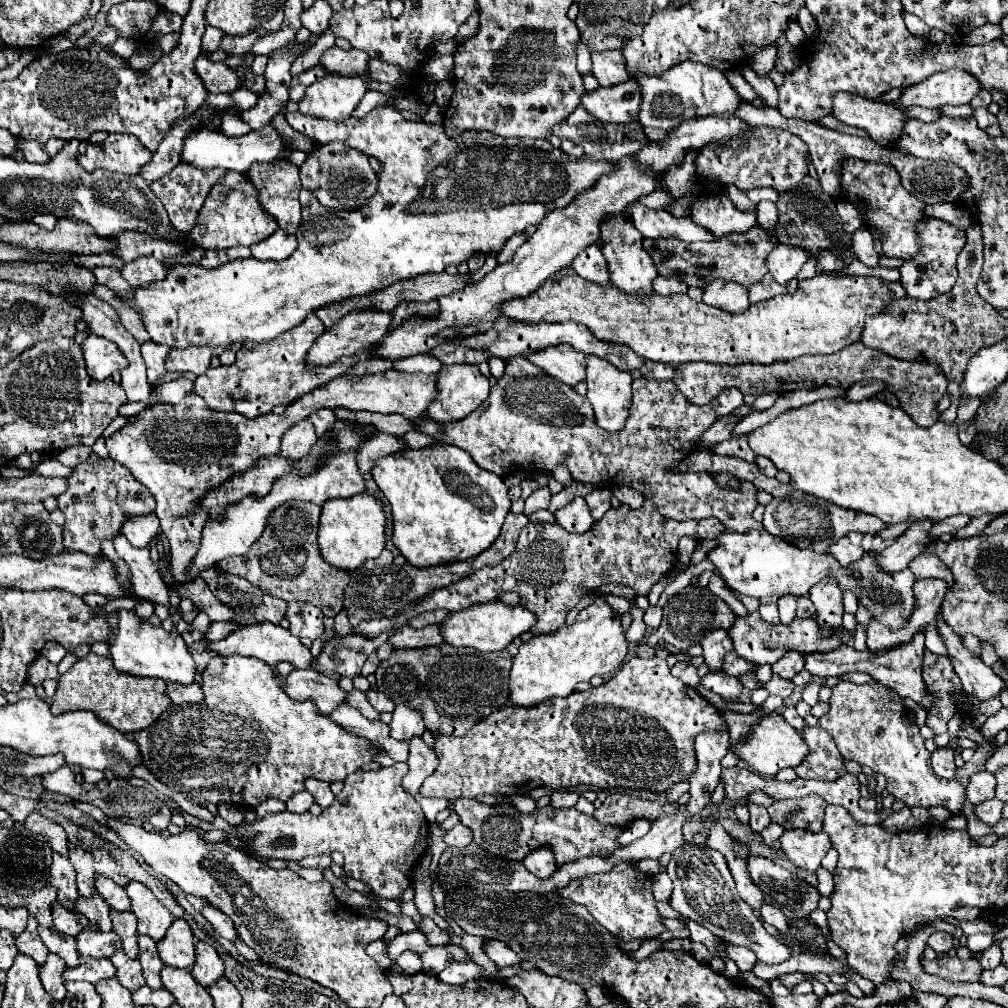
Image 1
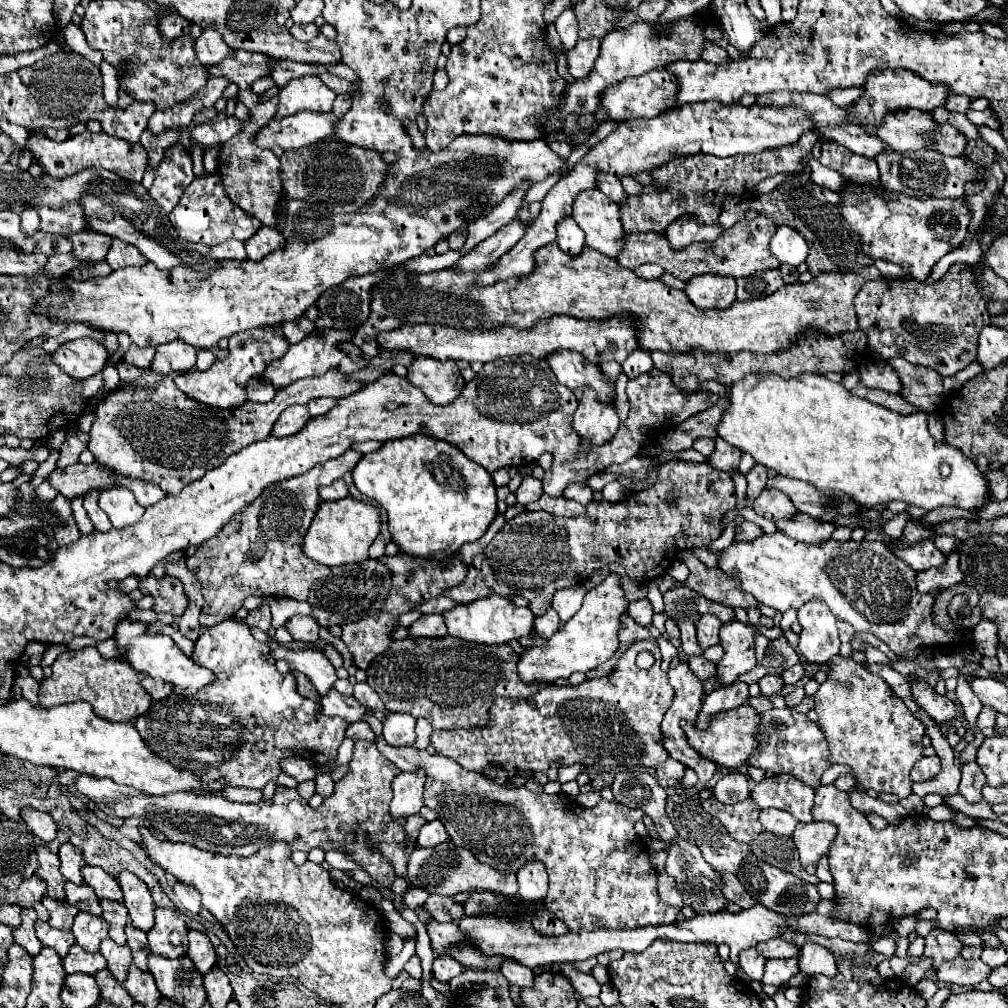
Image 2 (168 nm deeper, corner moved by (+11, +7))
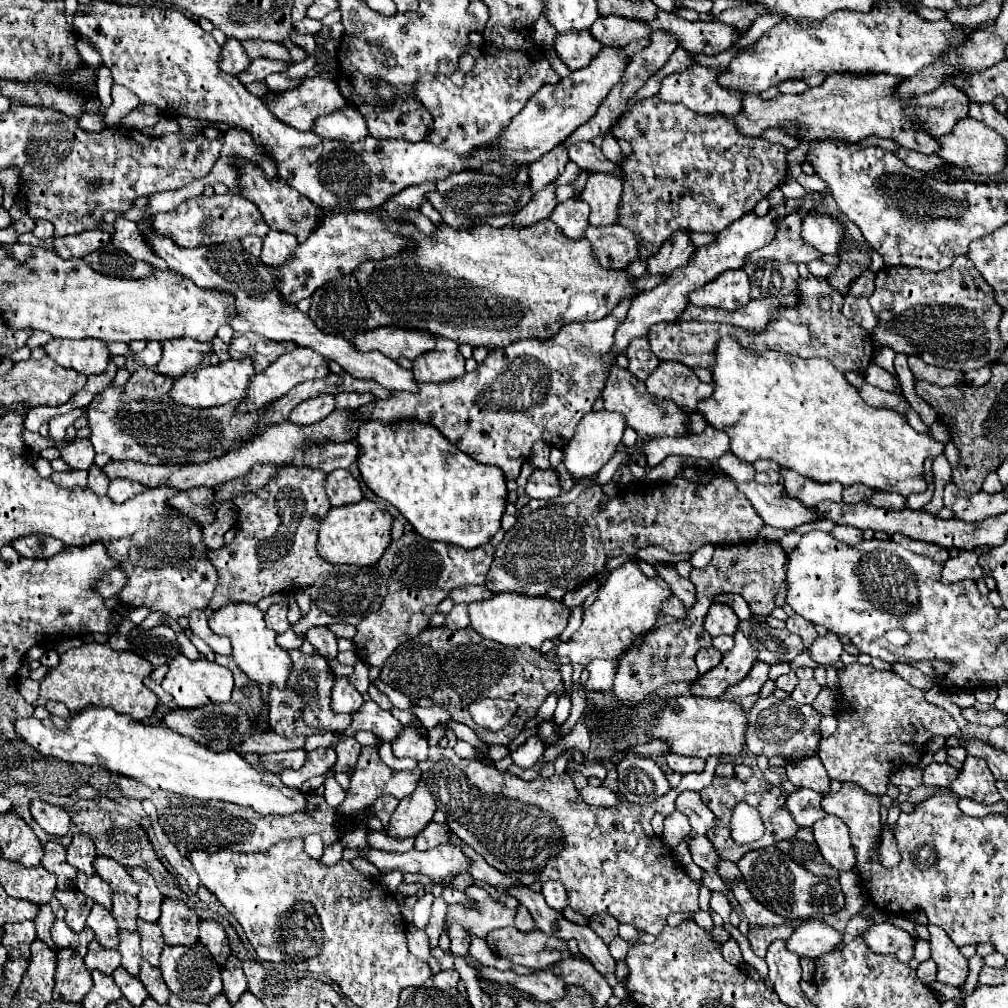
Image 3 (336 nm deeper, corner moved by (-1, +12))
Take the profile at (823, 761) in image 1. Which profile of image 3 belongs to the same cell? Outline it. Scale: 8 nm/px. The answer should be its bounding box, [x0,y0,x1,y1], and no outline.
[746,696,822,762]

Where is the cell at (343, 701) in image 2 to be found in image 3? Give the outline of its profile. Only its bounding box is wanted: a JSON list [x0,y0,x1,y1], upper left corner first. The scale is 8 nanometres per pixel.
[340,700,402,742]

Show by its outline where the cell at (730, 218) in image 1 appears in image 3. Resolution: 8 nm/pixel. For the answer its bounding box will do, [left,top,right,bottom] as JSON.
[646,230,696,274]

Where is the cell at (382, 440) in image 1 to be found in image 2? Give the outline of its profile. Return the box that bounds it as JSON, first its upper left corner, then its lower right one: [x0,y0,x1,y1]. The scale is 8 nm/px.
[186,449,360,629]

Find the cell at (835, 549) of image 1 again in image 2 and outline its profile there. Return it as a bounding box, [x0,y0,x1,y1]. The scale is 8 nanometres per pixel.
[776,513,834,543]

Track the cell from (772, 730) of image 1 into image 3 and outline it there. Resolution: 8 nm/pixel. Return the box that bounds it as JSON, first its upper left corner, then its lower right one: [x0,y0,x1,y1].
[652,696,748,756]

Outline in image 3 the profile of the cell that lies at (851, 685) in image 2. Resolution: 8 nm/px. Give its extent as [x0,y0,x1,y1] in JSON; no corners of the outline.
[818,662,960,796]

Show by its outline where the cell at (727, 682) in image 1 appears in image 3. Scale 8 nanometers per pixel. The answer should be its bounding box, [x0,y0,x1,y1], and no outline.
[696,648,722,674]

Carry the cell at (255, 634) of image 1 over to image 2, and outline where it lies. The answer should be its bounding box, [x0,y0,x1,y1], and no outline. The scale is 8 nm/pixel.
[272,645,336,695]

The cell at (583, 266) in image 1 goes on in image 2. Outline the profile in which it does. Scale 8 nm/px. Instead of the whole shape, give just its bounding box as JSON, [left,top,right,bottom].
[556,217,584,255]

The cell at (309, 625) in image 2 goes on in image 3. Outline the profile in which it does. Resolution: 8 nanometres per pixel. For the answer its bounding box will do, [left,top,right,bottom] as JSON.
[306,626,338,658]

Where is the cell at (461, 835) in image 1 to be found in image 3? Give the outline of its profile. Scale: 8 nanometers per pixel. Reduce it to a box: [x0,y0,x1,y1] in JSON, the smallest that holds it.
[414,822,450,850]

